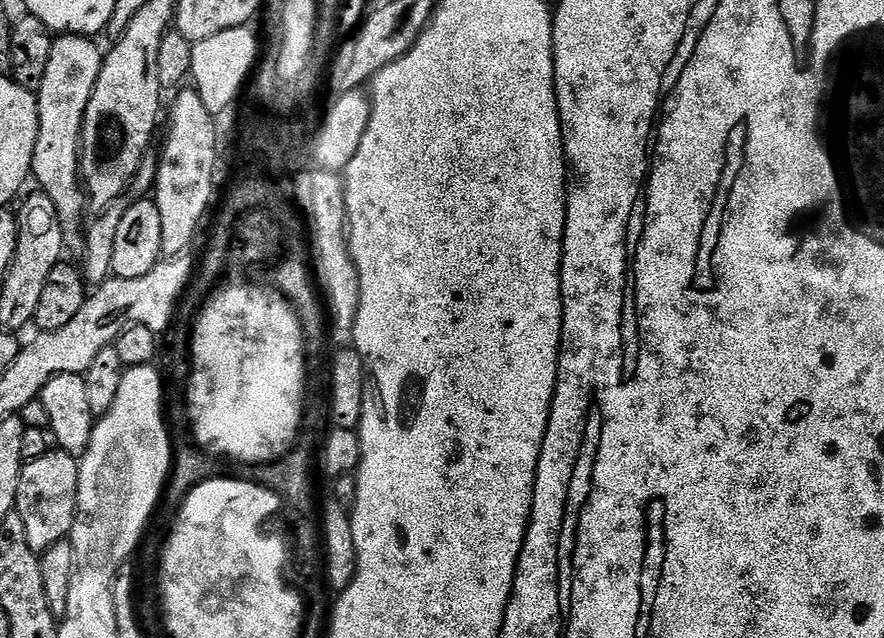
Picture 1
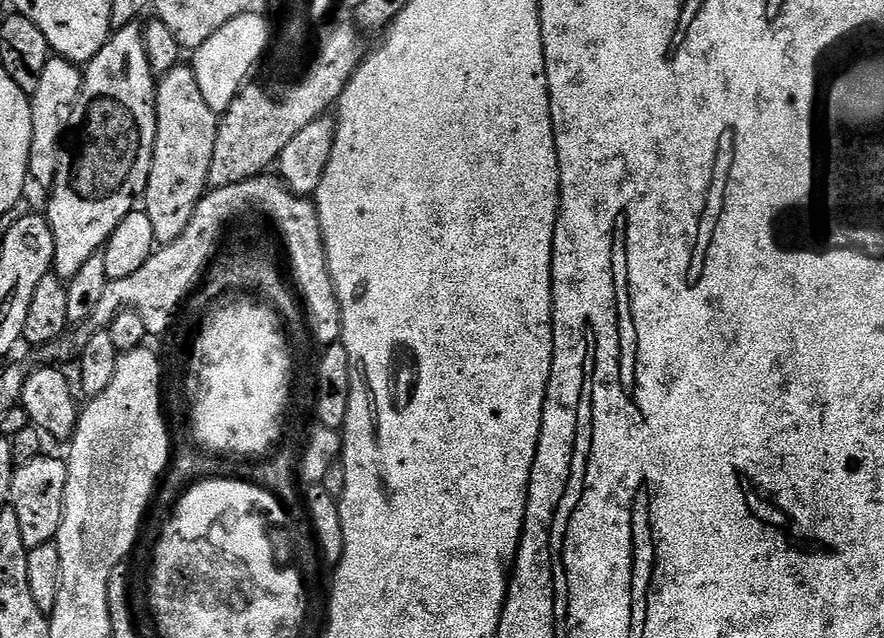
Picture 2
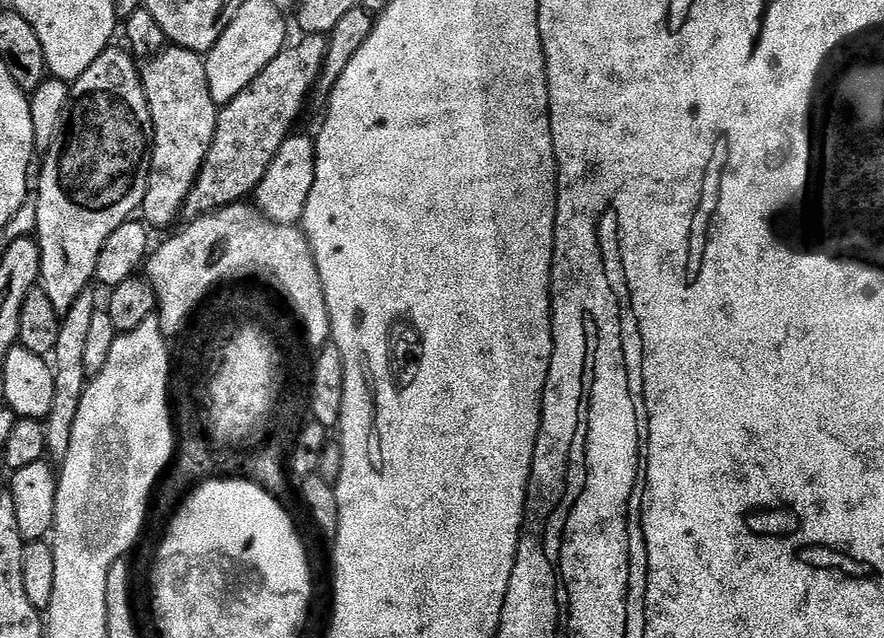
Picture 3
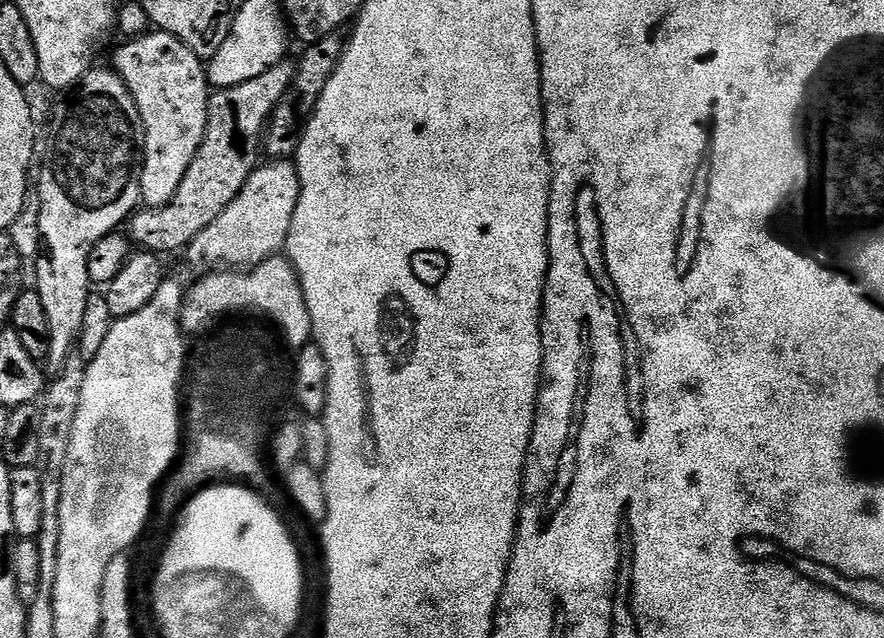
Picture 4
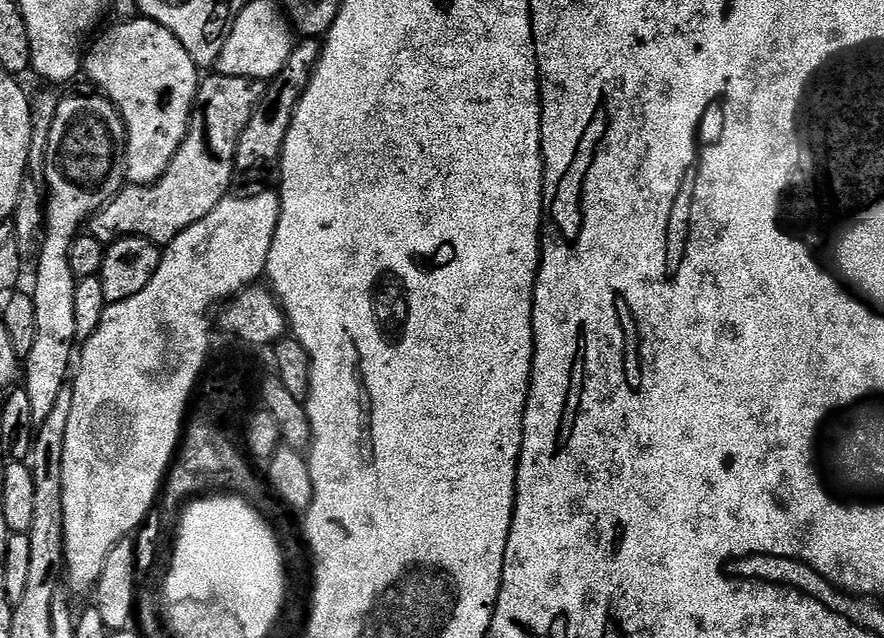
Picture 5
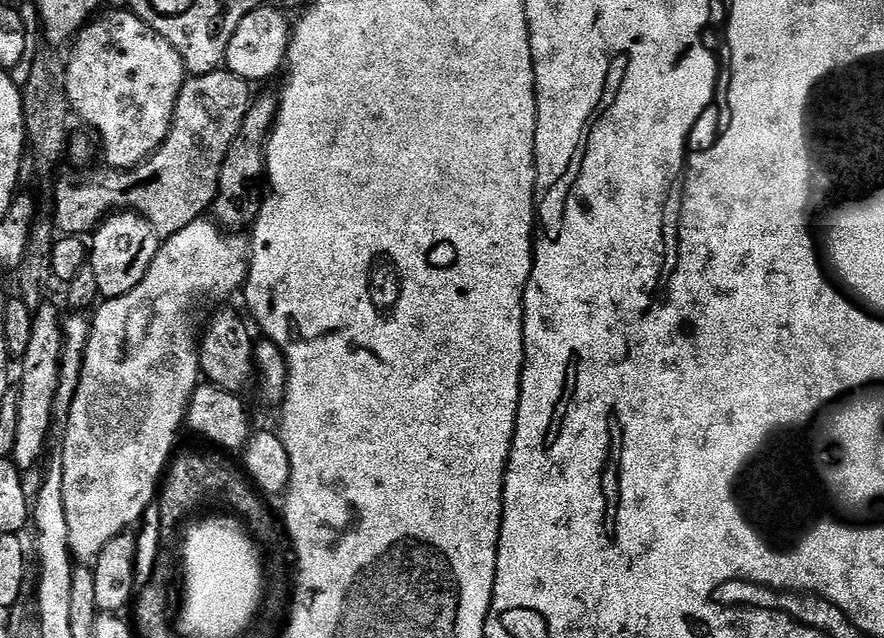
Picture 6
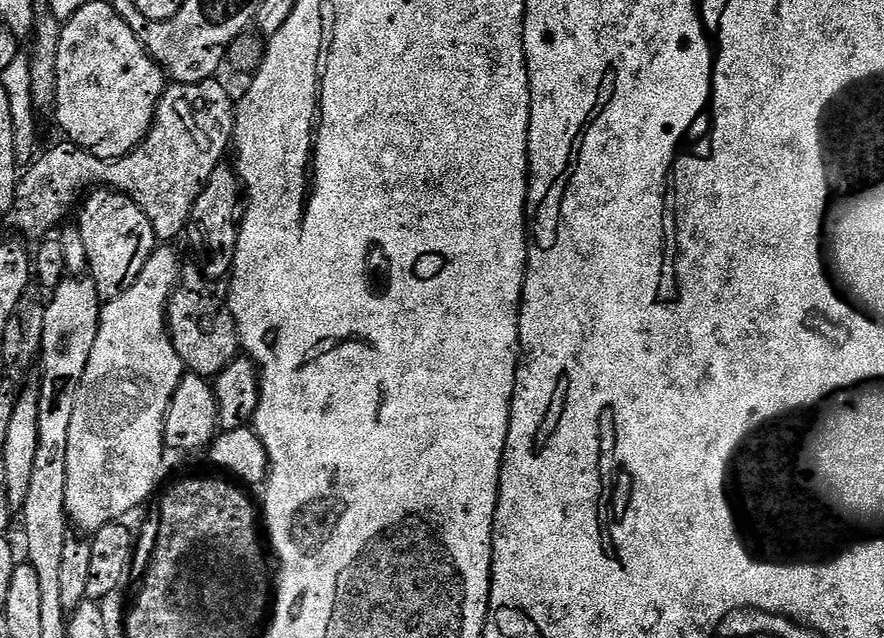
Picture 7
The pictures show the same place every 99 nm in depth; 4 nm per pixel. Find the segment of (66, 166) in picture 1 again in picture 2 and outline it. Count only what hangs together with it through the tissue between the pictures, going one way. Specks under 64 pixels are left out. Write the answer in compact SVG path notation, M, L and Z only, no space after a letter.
M50 58L42 78L38 78L38 90L30 93L32 101L32 141L30 142L30 162L28 174L33 181L41 180L44 186L51 185L56 177L56 163L62 147L62 137L66 132L66 122L80 93L84 77L81 69L70 60Z

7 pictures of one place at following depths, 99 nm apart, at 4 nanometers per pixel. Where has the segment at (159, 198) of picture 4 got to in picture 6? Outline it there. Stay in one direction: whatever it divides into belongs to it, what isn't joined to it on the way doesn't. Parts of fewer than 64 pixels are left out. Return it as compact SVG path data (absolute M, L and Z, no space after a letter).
M108 10L88 21L71 45L72 57L67 57L66 90L69 106L76 116L98 137L102 160L109 169L137 168L156 152L174 118L178 94L186 79L186 69L178 50L159 36L151 26L127 10Z

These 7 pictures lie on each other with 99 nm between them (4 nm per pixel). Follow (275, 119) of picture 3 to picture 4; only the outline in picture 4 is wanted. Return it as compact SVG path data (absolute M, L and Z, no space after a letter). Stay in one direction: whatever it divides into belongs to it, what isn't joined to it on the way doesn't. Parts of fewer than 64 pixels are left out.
M281 62L256 78L229 88L217 88L208 98L208 121L202 146L194 154L178 190L163 208L141 207L132 213L126 232L133 245L157 254L187 249L195 238L242 190L257 167L256 148L261 147L268 119L292 84L293 65Z

